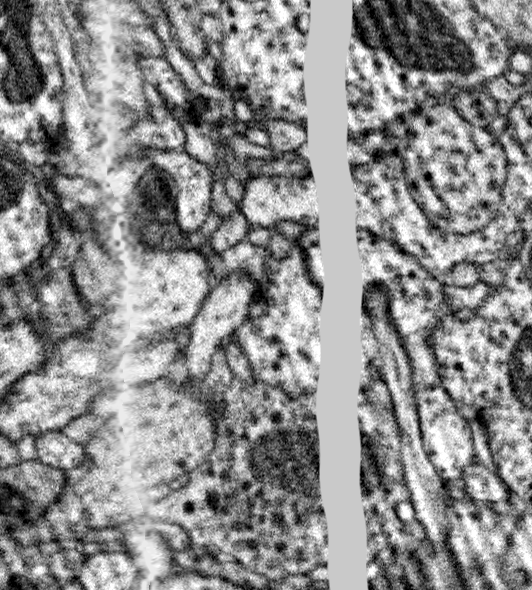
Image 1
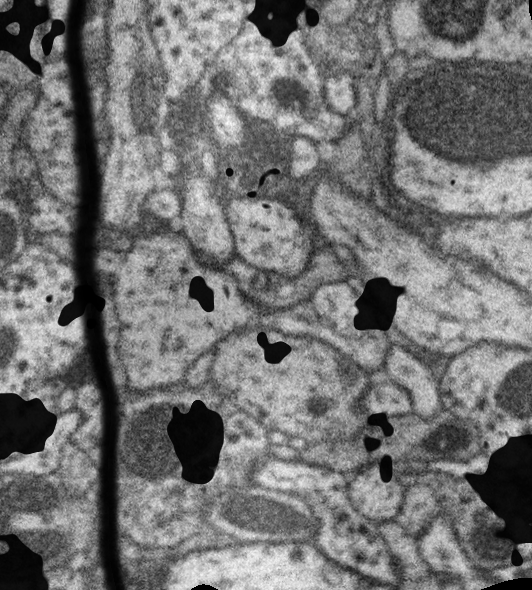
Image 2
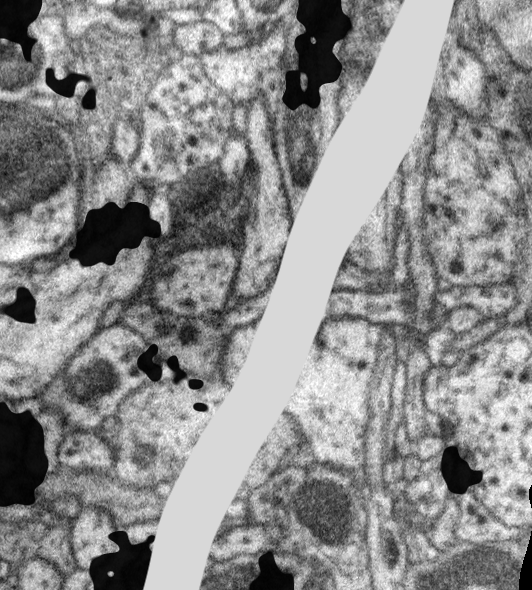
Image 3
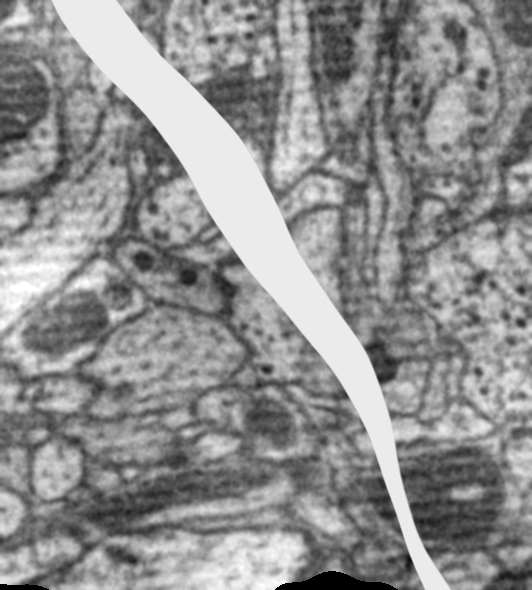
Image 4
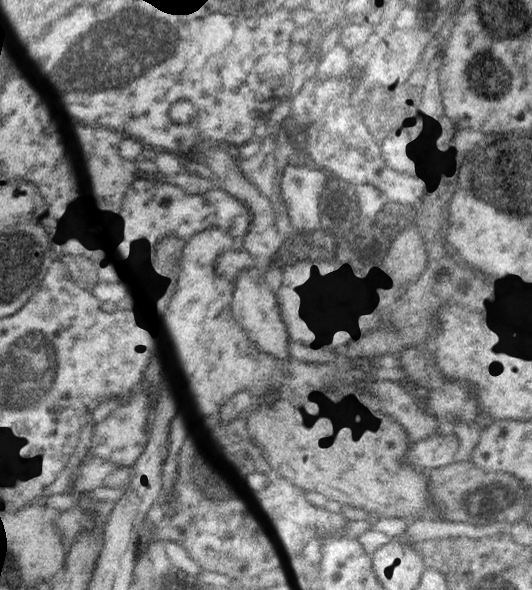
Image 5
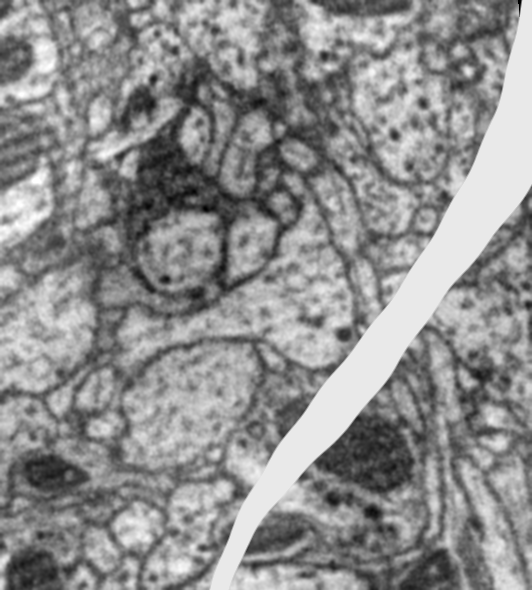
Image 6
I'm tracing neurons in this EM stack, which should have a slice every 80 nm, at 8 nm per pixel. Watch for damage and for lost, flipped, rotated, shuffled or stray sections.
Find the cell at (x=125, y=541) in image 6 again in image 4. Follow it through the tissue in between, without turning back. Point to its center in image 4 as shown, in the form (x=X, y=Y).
(x=58, y=466)

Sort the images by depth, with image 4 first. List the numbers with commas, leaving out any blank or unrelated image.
4, 3, 2, 6, 5, 1

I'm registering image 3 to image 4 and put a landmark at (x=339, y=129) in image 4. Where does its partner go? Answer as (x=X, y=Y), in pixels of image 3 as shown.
(x=367, y=244)

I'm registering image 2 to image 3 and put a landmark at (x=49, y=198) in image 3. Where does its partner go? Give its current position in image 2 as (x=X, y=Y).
(x=417, y=149)

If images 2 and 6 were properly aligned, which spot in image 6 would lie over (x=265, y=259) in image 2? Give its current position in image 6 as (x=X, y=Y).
(x=198, y=266)

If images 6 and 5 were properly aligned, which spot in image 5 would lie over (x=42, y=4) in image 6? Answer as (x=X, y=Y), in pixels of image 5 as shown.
(x=454, y=24)

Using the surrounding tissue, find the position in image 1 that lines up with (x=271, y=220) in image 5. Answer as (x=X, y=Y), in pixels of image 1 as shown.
(x=230, y=205)

